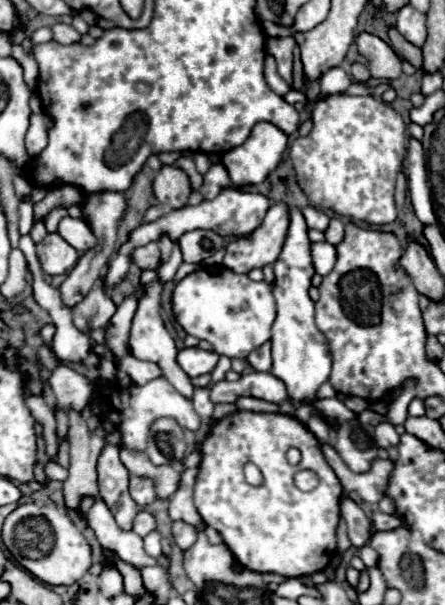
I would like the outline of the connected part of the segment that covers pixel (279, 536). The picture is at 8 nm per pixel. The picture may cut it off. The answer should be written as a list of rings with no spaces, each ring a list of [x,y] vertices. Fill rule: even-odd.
[[[235,411],[219,419],[209,437],[201,445],[201,463],[195,483],[195,507],[201,513],[205,525],[213,527],[223,543],[233,553],[235,561],[245,569],[257,573],[279,573],[283,577],[309,577],[317,571],[323,571],[337,549],[335,529],[341,519],[339,503],[343,495],[343,485],[337,479],[335,471],[329,467],[321,453],[321,445],[317,437],[293,415],[283,413],[255,413],[255,411]],[[289,447],[297,447],[301,451],[299,465],[289,465],[285,453]],[[245,463],[255,463],[263,473],[261,485],[249,485],[243,477]],[[301,469],[315,471],[319,477],[319,485],[313,491],[299,491],[293,483],[293,475]]]

